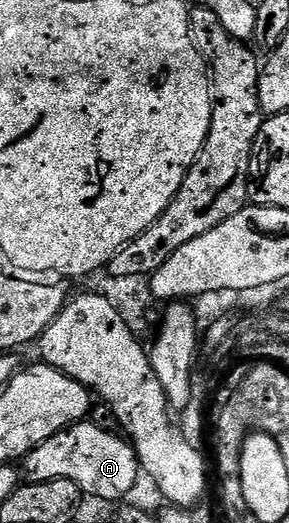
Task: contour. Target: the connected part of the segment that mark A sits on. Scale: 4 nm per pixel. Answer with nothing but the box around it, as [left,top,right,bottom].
[24,421,140,505]

